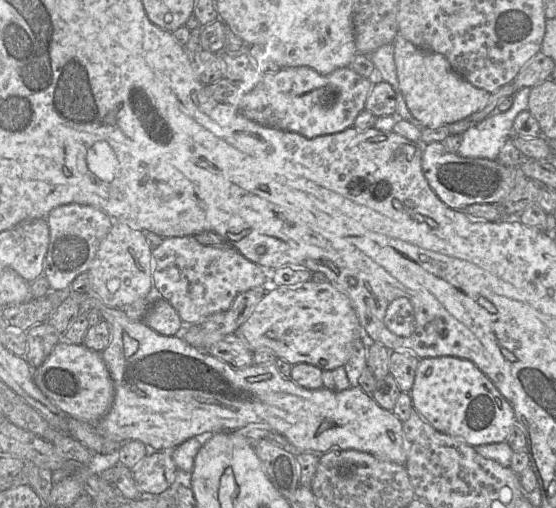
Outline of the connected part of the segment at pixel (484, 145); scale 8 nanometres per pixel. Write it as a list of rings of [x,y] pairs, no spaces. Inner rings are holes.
[[[531,87],[519,88],[507,111],[493,112],[464,131],[456,153],[462,157],[497,159],[504,143],[513,134],[516,116],[528,109],[530,89]]]

